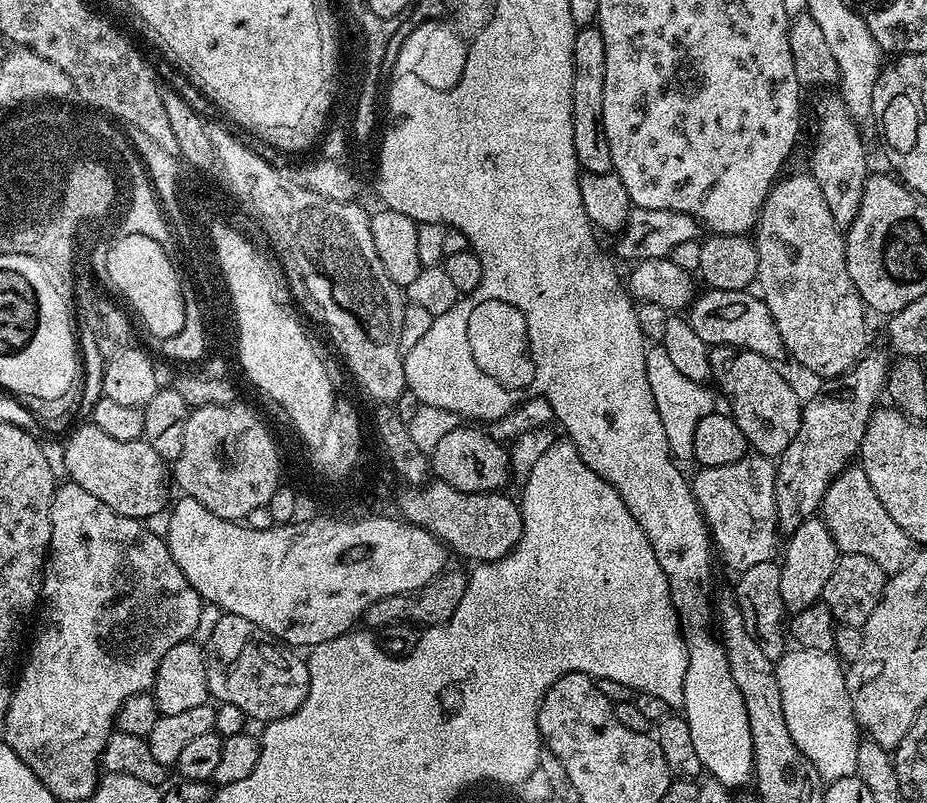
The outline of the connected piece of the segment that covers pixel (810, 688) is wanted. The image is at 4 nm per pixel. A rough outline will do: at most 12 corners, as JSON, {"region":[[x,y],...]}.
{"region":[[799,646],[775,661],[798,750],[855,776],[862,729],[845,669]]}

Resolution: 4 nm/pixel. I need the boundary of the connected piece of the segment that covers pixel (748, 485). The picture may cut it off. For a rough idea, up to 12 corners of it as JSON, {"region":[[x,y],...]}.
{"region":[[775,463],[700,468],[692,493],[733,573],[777,559]]}

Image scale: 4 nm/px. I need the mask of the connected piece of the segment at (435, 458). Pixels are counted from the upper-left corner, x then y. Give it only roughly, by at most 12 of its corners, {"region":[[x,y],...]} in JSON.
{"region":[[457,426],[430,454],[433,477],[463,492],[499,492],[509,449]]}

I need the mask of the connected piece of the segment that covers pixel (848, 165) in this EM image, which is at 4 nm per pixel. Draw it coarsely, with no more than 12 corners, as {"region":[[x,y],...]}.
{"region":[[838,94],[816,100],[810,175],[834,222],[858,218],[870,175]]}

